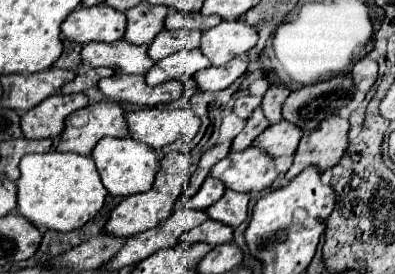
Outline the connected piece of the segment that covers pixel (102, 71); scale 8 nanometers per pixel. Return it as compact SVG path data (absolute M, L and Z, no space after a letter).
M98 67L98 69L90 69L88 73L82 73L82 75L76 75L70 83L66 83L62 87L62 95L70 95L70 93L82 93L90 87L94 87L98 83L98 79L102 77L112 77L114 75L114 69L110 67Z

